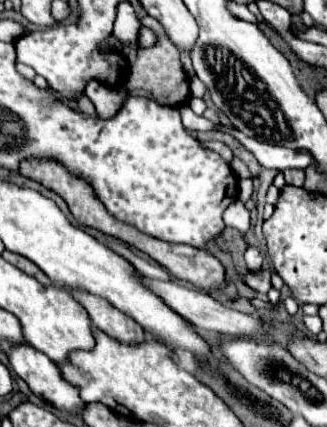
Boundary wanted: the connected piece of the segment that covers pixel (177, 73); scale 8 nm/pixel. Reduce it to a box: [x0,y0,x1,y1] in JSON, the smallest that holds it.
[125,17,191,107]

